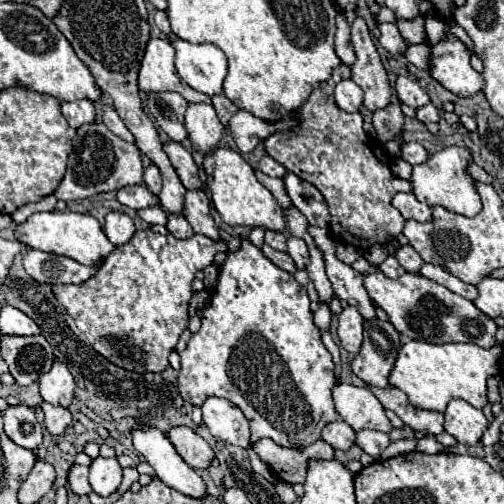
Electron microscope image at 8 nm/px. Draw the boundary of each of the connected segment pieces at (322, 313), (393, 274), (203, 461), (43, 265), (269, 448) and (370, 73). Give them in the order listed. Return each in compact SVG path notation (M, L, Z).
M320 302L320 308L314 314L314 324L320 330L326 330L330 326L330 308L328 308L328 302Z
M388 256L380 266L378 266L388 278L398 278L398 276L402 276L406 270L398 264L398 260L394 258L394 256Z
M174 426L168 432L168 438L174 444L176 452L192 468L208 468L214 460L214 450L210 444L188 426Z
M32 248L24 254L24 268L34 280L42 284L82 284L98 270L94 266L78 264L72 258L34 252Z
M262 438L252 444L252 450L260 460L284 482L296 484L306 478L306 460L310 458L334 458L334 448L324 440L316 440L306 448L286 448L270 438Z
M356 16L352 22L352 46L356 52L356 62L352 64L352 80L364 92L364 106L370 112L376 112L390 104L392 88L368 26L360 16Z

